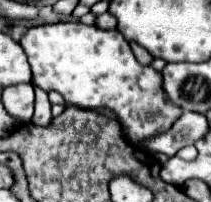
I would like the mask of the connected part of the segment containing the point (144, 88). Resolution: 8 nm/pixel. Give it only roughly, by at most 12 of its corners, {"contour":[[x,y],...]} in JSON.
{"contour":[[29,28],[37,86],[113,110],[133,144],[181,110],[119,30]]}

